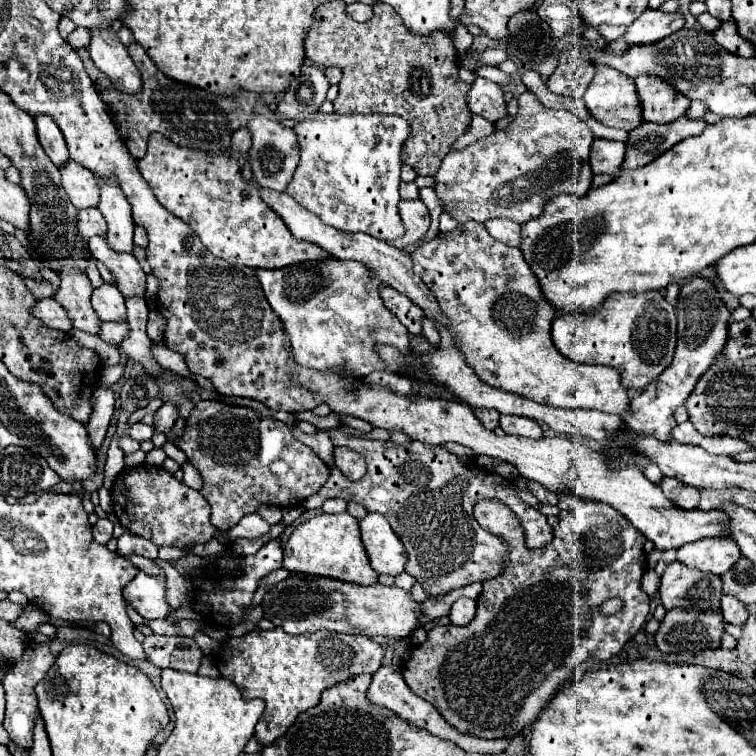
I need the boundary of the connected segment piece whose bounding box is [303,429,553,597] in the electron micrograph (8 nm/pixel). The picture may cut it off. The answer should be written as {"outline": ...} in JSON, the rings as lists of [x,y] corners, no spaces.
{"outline":[[[327,431],[327,435],[331,437],[333,445],[345,445],[357,453],[361,453],[367,461],[367,473],[359,479],[359,481],[351,481],[347,479],[339,469],[331,469],[331,475],[327,479],[327,483],[313,493],[309,499],[303,501],[305,509],[319,509],[323,505],[325,499],[329,497],[341,497],[345,501],[355,501],[361,503],[367,511],[375,511],[381,513],[389,525],[393,527],[393,531],[397,533],[397,537],[401,539],[401,543],[405,545],[407,551],[407,567],[405,571],[409,575],[413,575],[419,583],[423,583],[427,587],[427,593],[431,597],[439,597],[445,595],[447,591],[455,589],[455,587],[463,587],[475,581],[487,581],[493,579],[497,575],[503,573],[505,569],[505,559],[509,555],[509,547],[507,541],[481,529],[481,525],[475,519],[475,503],[483,501],[483,499],[497,499],[503,505],[507,505],[513,515],[519,519],[523,531],[525,531],[525,545],[529,549],[535,547],[545,547],[551,539],[553,539],[553,529],[547,523],[547,517],[543,513],[539,513],[537,509],[529,507],[515,491],[513,483],[497,473],[491,473],[479,465],[461,465],[457,461],[457,457],[453,453],[449,453],[445,447],[441,445],[427,445],[421,441],[411,441],[407,445],[395,445],[389,441],[371,441],[371,439],[361,439],[361,437],[351,437],[345,435],[341,431]]]}

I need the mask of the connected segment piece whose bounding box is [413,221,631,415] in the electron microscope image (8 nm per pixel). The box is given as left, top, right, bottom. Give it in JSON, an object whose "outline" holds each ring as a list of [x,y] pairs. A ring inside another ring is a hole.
{"outline":[[[467,221],[449,233],[439,233],[429,243],[421,243],[413,253],[413,267],[437,297],[437,303],[447,317],[455,347],[483,383],[549,407],[597,409],[609,415],[625,415],[629,411],[629,391],[623,387],[621,375],[613,367],[573,363],[555,349],[551,341],[551,321],[557,311],[543,297],[539,279],[525,263],[519,247],[509,247],[493,239],[479,221]]]}

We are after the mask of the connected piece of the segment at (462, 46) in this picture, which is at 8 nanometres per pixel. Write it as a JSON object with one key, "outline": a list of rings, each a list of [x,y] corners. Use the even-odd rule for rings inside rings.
{"outline":[[[459,23],[457,33],[455,33],[455,37],[453,37],[453,45],[455,45],[457,53],[465,53],[465,51],[471,47],[471,41],[473,41],[473,35],[465,29],[465,25]]]}

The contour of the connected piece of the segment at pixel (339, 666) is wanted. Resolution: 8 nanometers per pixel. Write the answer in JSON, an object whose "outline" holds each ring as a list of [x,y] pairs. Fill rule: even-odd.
{"outline":[[[281,629],[229,637],[215,657],[219,673],[241,689],[243,699],[259,697],[265,701],[265,713],[255,727],[255,737],[263,747],[285,735],[299,713],[315,707],[325,689],[359,673],[375,673],[381,667],[381,661],[383,647],[371,637],[329,631],[289,635]]]}

